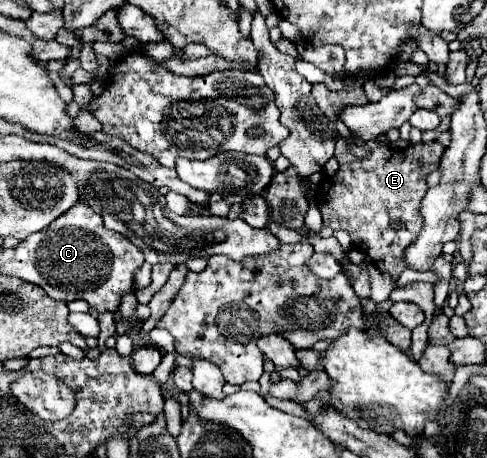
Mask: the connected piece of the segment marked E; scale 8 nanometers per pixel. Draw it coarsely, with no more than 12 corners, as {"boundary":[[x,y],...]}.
{"boundary":[[439,142],[353,156],[315,190],[323,226],[393,280],[422,230]]}

